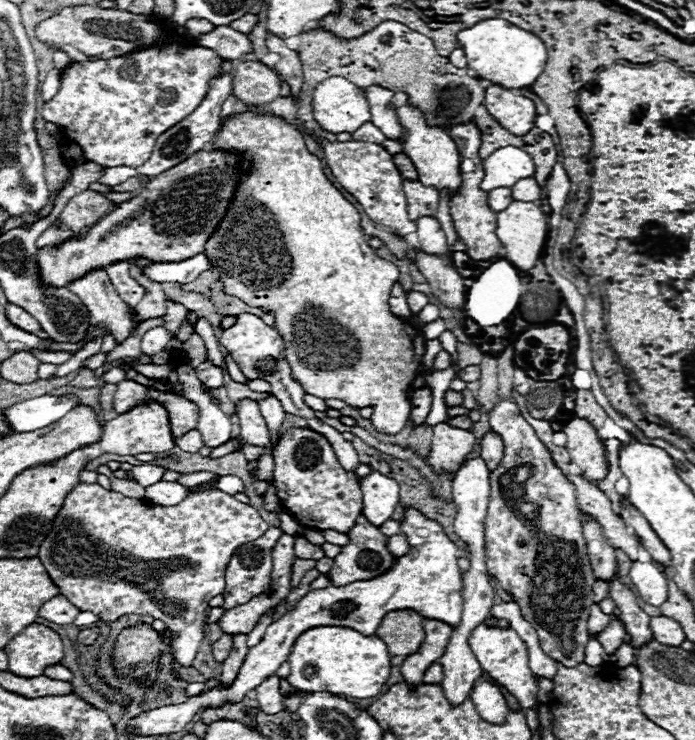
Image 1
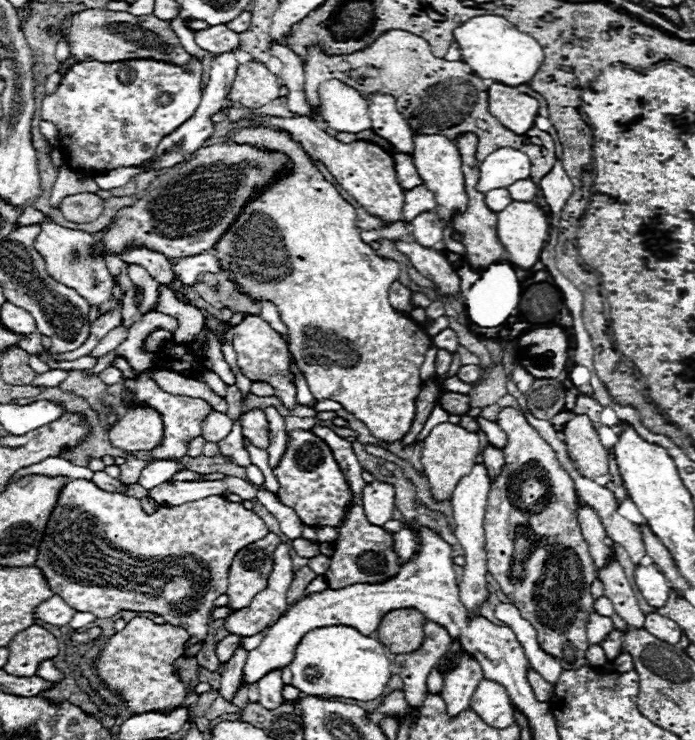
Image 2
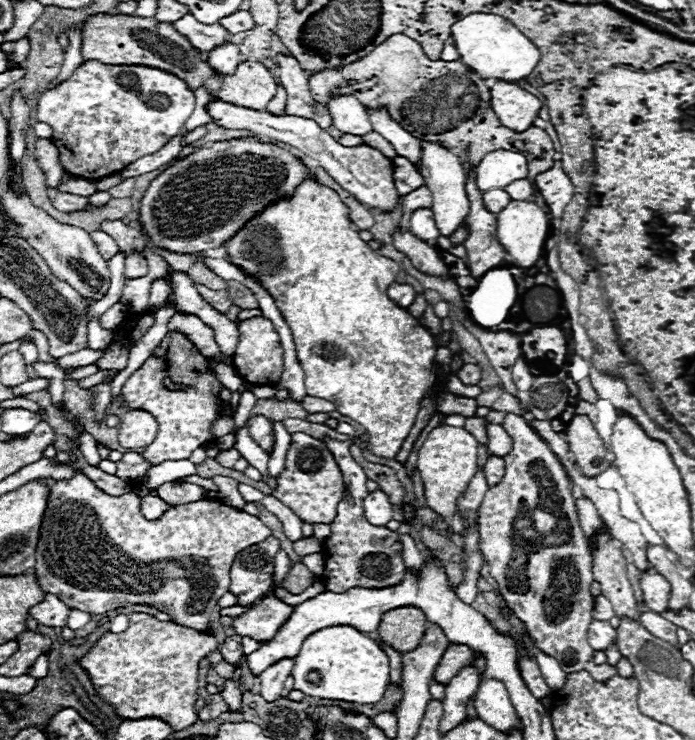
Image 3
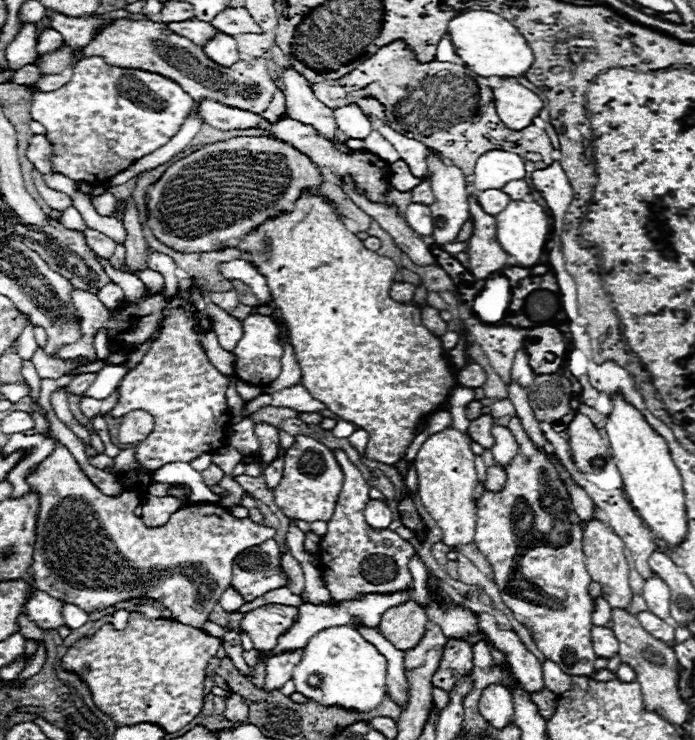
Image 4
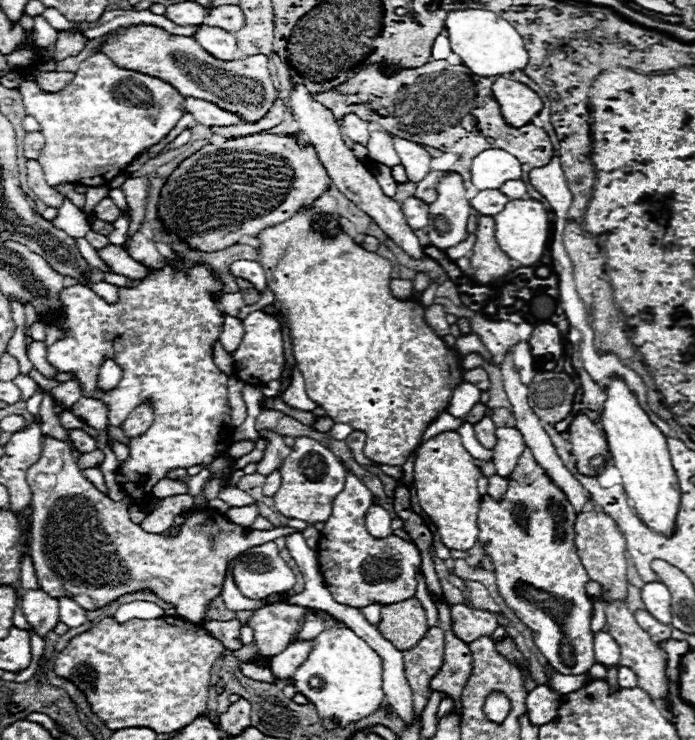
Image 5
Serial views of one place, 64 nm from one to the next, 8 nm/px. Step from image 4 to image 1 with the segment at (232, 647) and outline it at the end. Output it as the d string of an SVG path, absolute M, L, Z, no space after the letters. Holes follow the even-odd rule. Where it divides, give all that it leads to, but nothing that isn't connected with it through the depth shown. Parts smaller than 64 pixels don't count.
M220 636L214 644L212 644L212 656L216 662L224 662L230 654L230 648L232 648L232 636Z

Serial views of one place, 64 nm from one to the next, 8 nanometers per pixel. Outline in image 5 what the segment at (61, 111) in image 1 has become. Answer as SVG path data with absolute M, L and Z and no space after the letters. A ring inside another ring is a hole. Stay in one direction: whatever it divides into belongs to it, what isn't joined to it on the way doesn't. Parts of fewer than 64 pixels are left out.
M94 54L86 58L78 66L74 80L60 92L44 92L36 86L36 82L20 82L20 92L26 114L34 116L40 122L42 134L46 138L46 146L38 162L42 164L46 182L50 186L56 186L60 182L106 186L110 180L118 176L118 172L124 172L124 168L134 158L138 158L146 148L164 140L170 134L170 130L178 124L178 120L184 116L184 96L174 86L168 86L168 82L162 82L160 78L148 74L118 68L104 54Z

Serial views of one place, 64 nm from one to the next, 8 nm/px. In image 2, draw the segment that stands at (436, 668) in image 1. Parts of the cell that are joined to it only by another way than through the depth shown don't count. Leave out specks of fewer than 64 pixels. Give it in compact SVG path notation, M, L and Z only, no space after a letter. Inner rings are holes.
M434 668L434 670L432 670L432 674L428 674L426 684L428 684L428 690L430 690L430 692L436 692L436 694L438 694L438 692L442 690L444 680L442 680L442 674L440 674L440 670L438 670L438 668Z

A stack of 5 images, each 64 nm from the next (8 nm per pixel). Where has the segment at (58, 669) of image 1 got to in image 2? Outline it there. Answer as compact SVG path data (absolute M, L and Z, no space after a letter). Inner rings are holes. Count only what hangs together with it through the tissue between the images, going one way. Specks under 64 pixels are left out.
M44 660L42 664L40 664L40 668L38 668L38 672L36 672L40 678L46 678L46 680L50 680L50 682L57 682L64 678L64 672L62 670L58 670L56 668L56 664L52 662L52 660Z

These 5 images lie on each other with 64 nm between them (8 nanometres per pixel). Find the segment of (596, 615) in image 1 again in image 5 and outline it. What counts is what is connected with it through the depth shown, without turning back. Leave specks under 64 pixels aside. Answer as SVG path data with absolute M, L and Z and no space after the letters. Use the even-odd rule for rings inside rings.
M600 630L594 634L594 656L596 656L596 662L602 662L604 666L618 664L620 648L608 632Z

